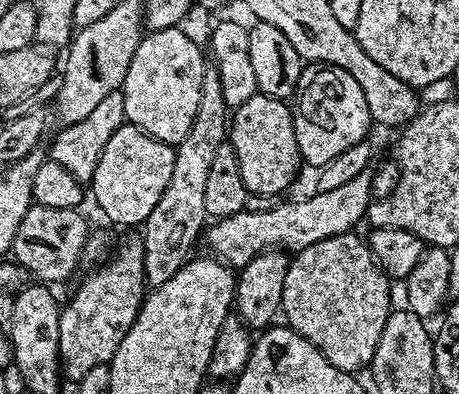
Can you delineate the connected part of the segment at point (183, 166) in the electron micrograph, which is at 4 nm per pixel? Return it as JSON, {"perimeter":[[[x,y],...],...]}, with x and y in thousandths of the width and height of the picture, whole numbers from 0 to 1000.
{"perimeter":[[[458,162],[440,195],[436,264],[427,274],[418,325],[410,325],[401,355],[386,363],[375,442],[362,459],[349,508],[340,508],[340,528],[331,528],[305,584],[305,642],[320,728],[333,731],[357,721],[357,711],[375,711],[375,701],[383,701],[383,690],[392,690],[397,673],[414,662],[425,642],[423,612],[429,604],[434,612],[453,563],[444,528],[444,475],[453,467],[453,437],[462,426],[462,406],[471,406],[495,350],[497,272],[479,223],[475,178]]]}

